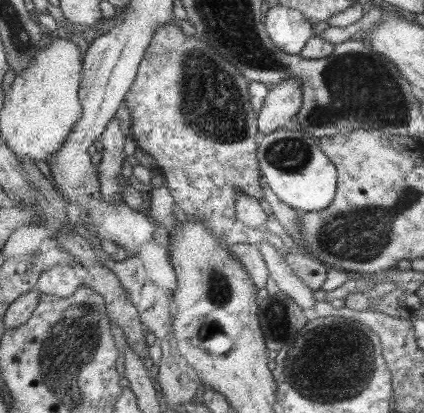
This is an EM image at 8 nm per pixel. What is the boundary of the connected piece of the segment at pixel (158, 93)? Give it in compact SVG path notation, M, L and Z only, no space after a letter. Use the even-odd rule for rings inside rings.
M172 22L161 24L143 54L134 84L128 89L123 103L132 120L136 147L155 160L156 171L164 171L161 174L166 177L167 190L184 218L203 221L211 233L222 236L229 232L237 216L235 199L238 194L263 201L263 178L258 160L255 160L253 142L257 116L247 98L247 78L201 38L195 34L186 36Z

